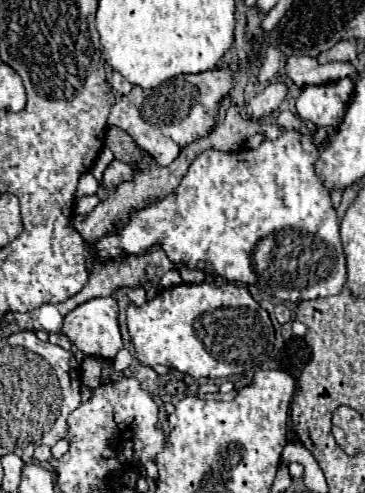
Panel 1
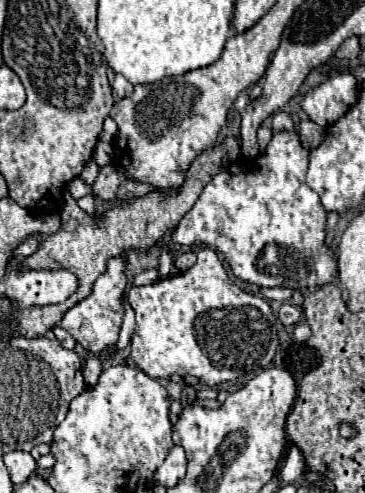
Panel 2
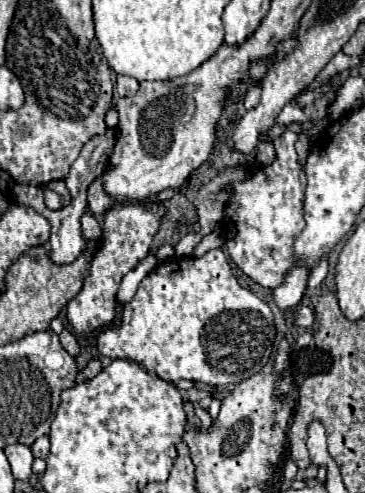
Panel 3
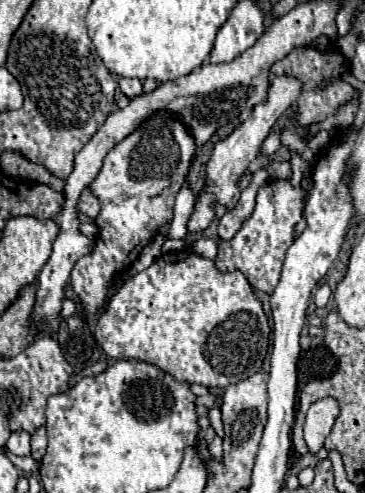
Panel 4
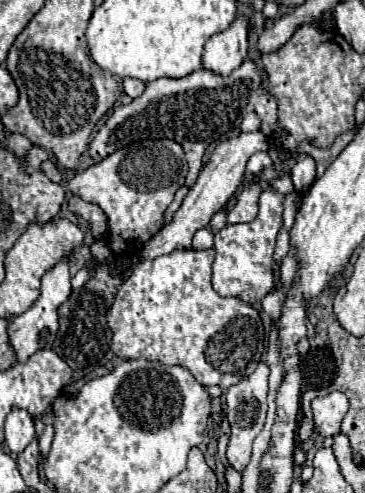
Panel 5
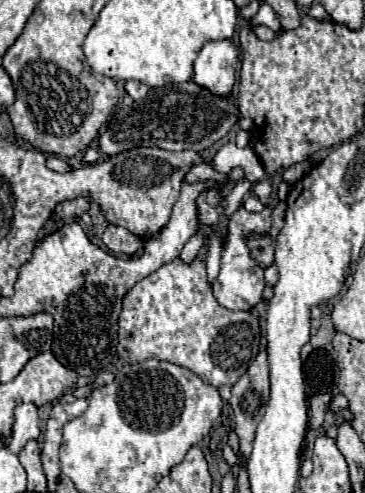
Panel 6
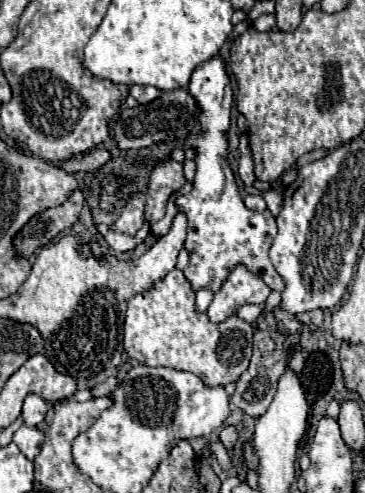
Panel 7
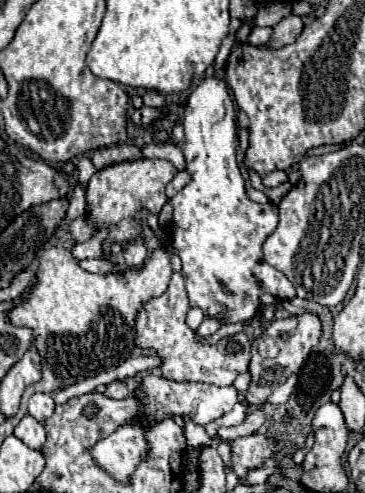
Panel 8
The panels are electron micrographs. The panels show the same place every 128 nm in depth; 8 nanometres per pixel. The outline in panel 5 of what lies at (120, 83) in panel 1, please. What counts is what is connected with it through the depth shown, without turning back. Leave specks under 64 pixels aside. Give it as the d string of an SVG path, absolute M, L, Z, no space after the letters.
M124 78L124 92L130 96L130 98L138 98L142 92L144 92L146 84L142 80L136 80L136 78Z

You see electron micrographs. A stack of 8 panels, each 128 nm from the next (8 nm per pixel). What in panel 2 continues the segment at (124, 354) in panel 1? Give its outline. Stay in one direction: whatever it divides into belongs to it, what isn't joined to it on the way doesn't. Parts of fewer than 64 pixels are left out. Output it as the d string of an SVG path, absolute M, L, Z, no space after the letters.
M122 296L122 306L124 306L124 322L122 322L122 328L120 328L120 340L116 344L118 350L126 348L130 344L130 338L134 334L134 328L136 328L136 322L134 322L134 310L128 302L126 296Z

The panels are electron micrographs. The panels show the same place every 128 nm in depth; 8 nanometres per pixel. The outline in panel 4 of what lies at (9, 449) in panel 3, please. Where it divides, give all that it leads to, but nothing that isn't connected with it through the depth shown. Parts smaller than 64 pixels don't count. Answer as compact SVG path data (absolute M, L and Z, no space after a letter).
M16 430L10 434L6 448L14 452L16 456L28 456L30 454L30 434L26 430Z

